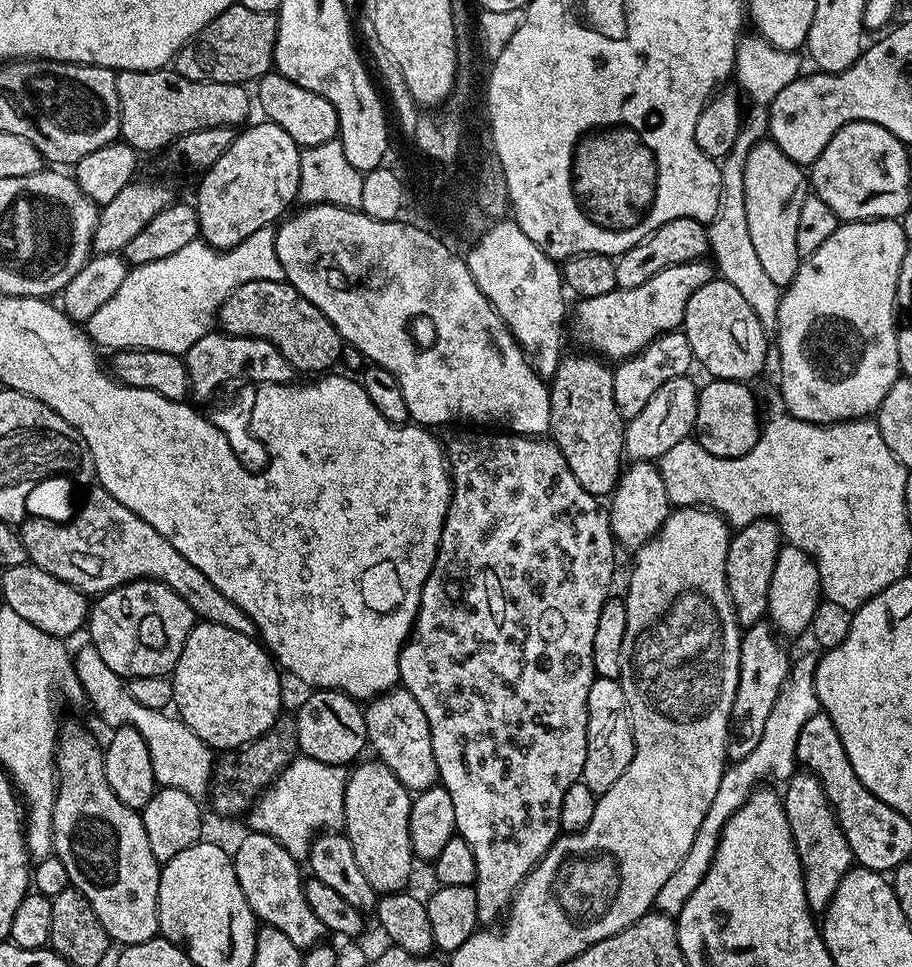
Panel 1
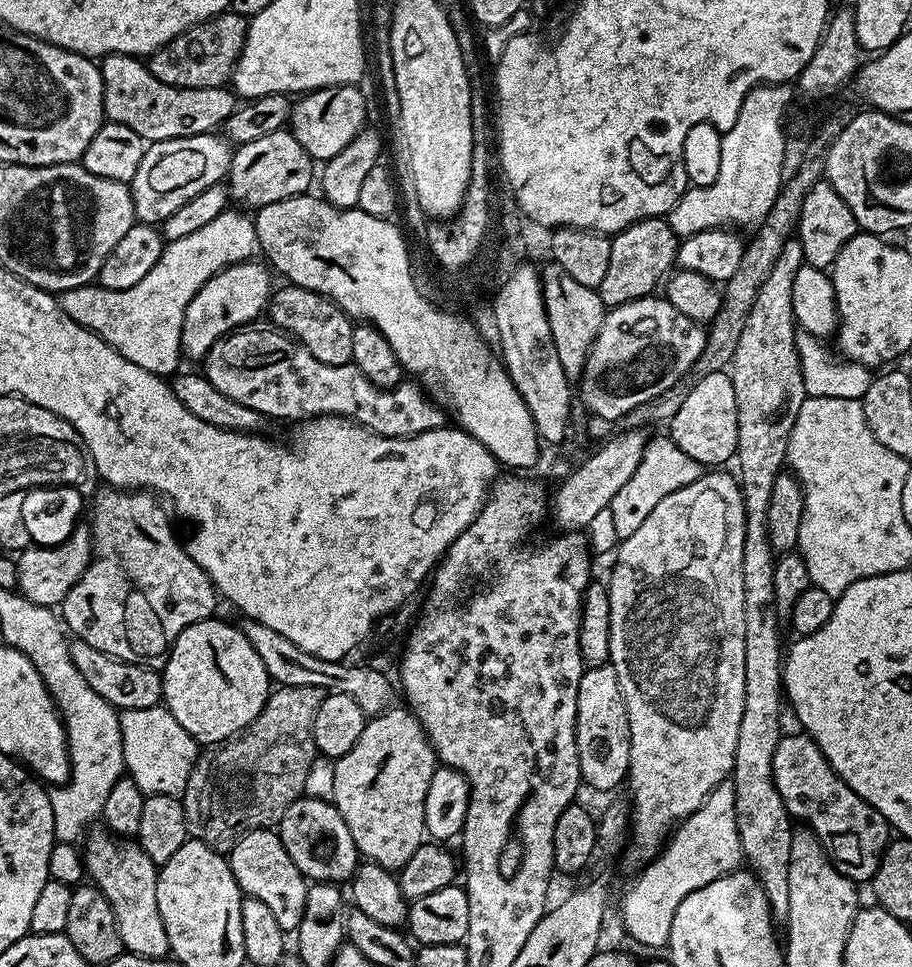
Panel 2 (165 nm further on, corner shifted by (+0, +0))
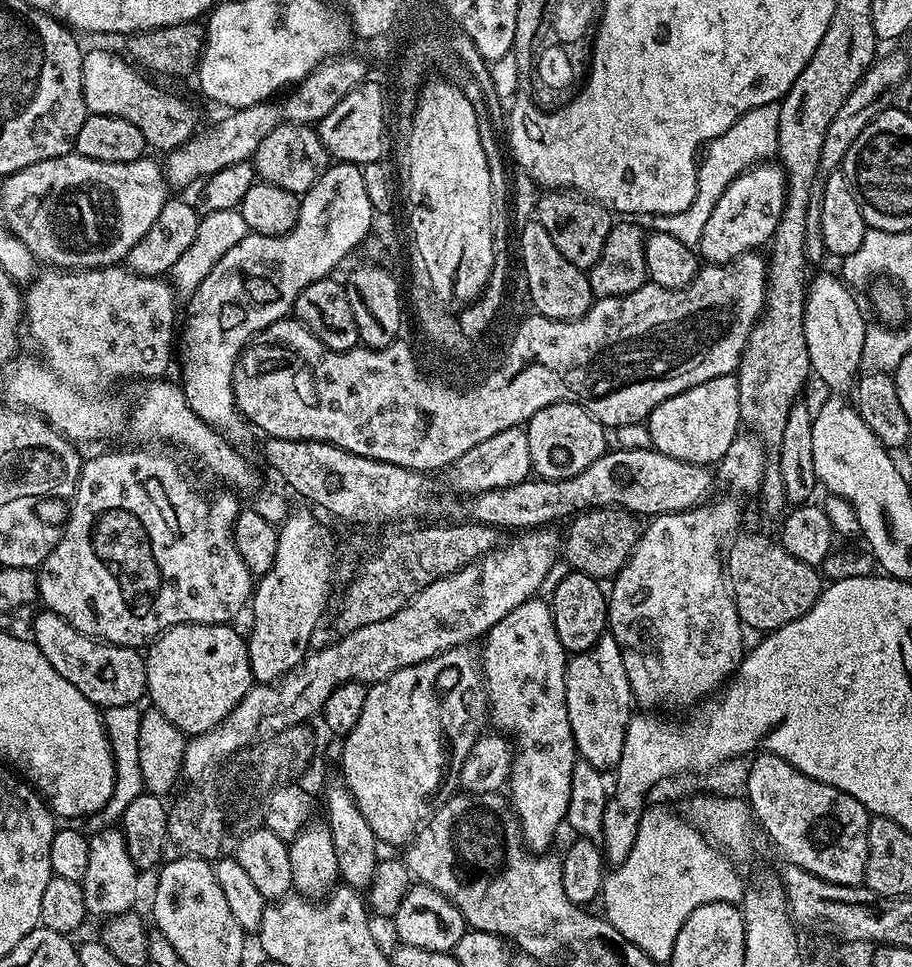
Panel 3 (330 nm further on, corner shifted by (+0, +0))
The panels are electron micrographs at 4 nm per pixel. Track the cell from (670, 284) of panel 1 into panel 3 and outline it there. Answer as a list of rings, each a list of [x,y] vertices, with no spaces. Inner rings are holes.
[[[765,162],[747,168],[718,198],[714,211],[702,230],[698,252],[707,263],[729,264],[735,256],[756,252],[772,239],[774,230],[782,218],[782,210],[788,193],[788,179],[779,163]]]

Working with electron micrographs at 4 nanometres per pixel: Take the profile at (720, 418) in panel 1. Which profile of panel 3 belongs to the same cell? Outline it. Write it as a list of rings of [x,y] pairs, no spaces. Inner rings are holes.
[[[735,375],[710,378],[710,382],[690,386],[690,390],[674,394],[674,398],[666,398],[648,414],[646,427],[657,452],[691,464],[719,465],[742,428]]]

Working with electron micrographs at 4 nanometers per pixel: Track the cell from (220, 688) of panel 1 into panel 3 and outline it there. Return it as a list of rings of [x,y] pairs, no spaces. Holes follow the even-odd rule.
[[[179,624],[160,633],[147,649],[147,699],[152,699],[155,711],[170,718],[186,734],[199,734],[218,726],[252,689],[248,642],[234,629],[232,624]]]

